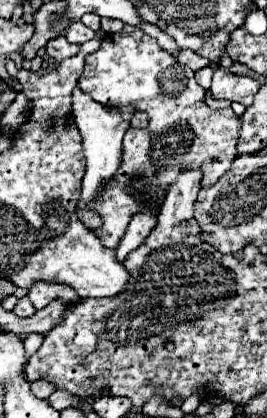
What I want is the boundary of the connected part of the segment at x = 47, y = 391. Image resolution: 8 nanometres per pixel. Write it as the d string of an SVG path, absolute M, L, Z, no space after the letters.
M45 379L34 381L30 384L31 391L39 399L47 399L56 391L53 384Z

